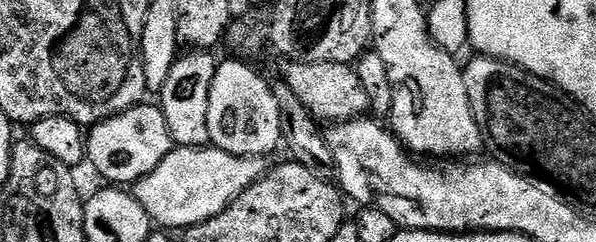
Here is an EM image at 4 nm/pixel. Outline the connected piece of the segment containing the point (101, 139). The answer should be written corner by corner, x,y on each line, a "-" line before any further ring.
149,106
132,107
88,128
85,141
88,166
93,166
110,184
137,183
147,177
147,173
151,173
151,169
155,169
155,165
159,165
159,161
163,161
167,153
173,151
175,144
160,106

